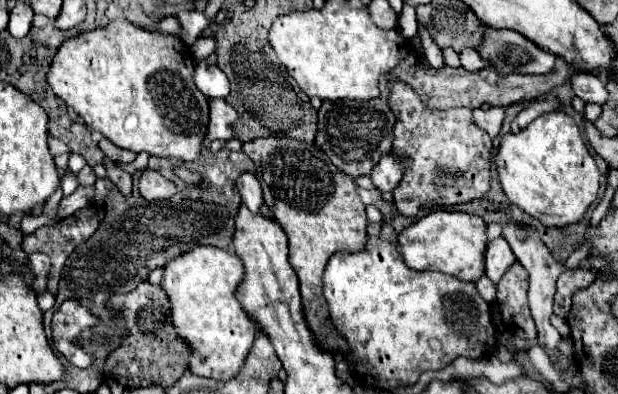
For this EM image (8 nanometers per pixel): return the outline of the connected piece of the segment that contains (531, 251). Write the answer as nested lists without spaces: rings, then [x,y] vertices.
[[[507,222],[507,224],[503,226],[503,238],[509,242],[509,246],[511,246],[513,254],[517,256],[519,264],[521,264],[521,266],[529,272],[529,276],[531,276],[531,284],[529,284],[529,306],[531,306],[533,320],[535,320],[535,324],[537,324],[537,332],[539,332],[537,338],[539,338],[541,344],[545,344],[547,348],[557,350],[557,342],[561,340],[561,336],[559,336],[559,332],[557,332],[557,330],[551,326],[551,322],[549,322],[549,316],[553,314],[555,282],[557,282],[557,278],[559,278],[559,274],[561,274],[563,270],[576,267],[582,259],[586,258],[590,254],[591,246],[589,242],[581,245],[570,255],[563,266],[561,266],[561,264],[557,264],[557,262],[553,260],[551,252],[547,250],[547,246],[545,246],[543,240],[539,238],[539,234],[537,234],[533,228],[529,228],[529,226],[515,224],[515,222]]]

